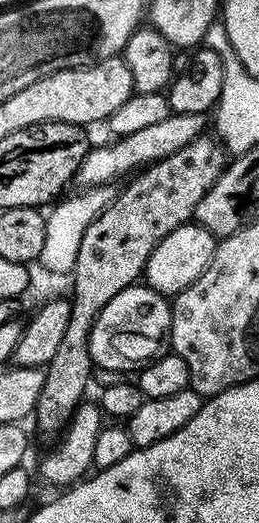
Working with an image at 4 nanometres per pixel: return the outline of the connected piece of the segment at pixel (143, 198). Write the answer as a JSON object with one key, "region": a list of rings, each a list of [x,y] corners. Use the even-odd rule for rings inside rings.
{"region":[[[213,133],[202,134],[192,144],[180,148],[180,152],[172,152],[172,156],[137,171],[127,181],[131,182],[111,197],[100,216],[88,224],[72,271],[74,295],[68,298],[68,328],[56,348],[56,356],[44,367],[46,379],[36,411],[40,429],[57,435],[70,425],[72,416],[83,405],[86,385],[91,385],[96,369],[90,355],[90,333],[96,316],[112,296],[135,285],[145,275],[148,256],[152,256],[156,244],[168,232],[176,232],[176,228],[193,219],[196,204],[204,200],[204,192],[216,184],[227,165],[226,147]]]}

